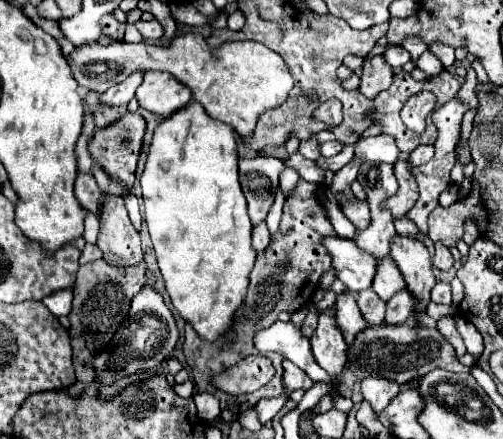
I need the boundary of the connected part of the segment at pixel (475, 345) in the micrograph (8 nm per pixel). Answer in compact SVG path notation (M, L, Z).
M461 315L459 319L455 317L455 323L457 323L457 331L459 335L463 337L465 345L467 345L467 353L479 357L483 353L483 339L481 339L481 333L477 333L477 329L473 325L469 325L469 321L465 321Z

